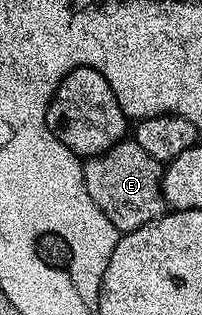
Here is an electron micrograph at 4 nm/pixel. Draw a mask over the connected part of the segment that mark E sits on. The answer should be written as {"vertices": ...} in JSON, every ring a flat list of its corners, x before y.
{"vertices":[[133,140,121,141,113,148,106,150,105,153,99,154,95,158,86,159,83,162,83,170,85,187,89,190,89,195,120,232,141,228,165,213,163,200,164,167,157,160,153,160,153,156,149,156,149,152,143,151,141,144,137,144]]}

